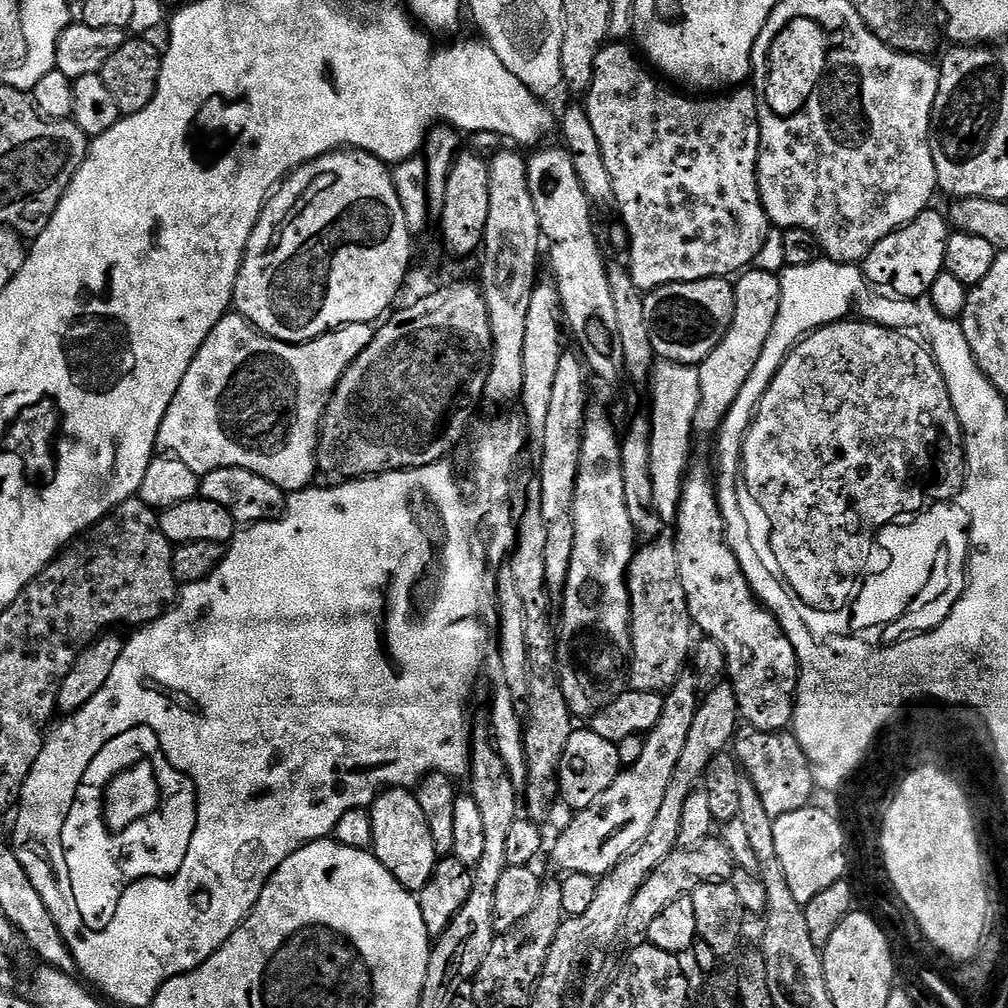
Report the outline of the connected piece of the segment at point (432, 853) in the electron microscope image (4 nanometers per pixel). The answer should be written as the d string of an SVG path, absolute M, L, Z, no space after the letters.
M385 788L370 805L374 838L371 851L394 874L394 878L413 894L419 894L436 869L436 847L430 838L430 826L426 826L426 814L418 806L415 791L406 788Z

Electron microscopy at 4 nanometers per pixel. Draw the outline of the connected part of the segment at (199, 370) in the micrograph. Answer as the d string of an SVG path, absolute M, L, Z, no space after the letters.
M229 314L222 317L218 326L214 326L214 330L210 330L206 342L202 342L198 354L190 362L190 370L186 370L186 378L182 378L182 382L178 386L178 394L174 394L174 398L162 418L162 426L158 430L156 439L157 445L165 453L177 456L179 460L186 462L186 466L190 466L190 470L194 470L199 477L219 468L241 468L250 470L254 474L262 474L262 478L266 478L266 482L274 482L274 486L278 486L285 494L300 492L313 483L312 475L317 475L318 472L316 447L320 441L320 423L332 397L332 392L338 386L342 374L346 374L346 370L354 362L354 358L358 358L358 354L362 354L362 350L366 350L366 346L370 346L373 335L372 324L344 324L336 331L328 332L316 340L307 340L305 344L287 344L281 340L264 336L245 316Z

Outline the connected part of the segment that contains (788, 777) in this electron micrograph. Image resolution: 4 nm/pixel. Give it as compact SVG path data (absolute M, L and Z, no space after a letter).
M751 726L737 727L734 755L743 775L754 782L754 790L758 790L762 797L766 814L774 818L782 814L794 814L794 810L802 810L813 803L812 792L815 793L817 787L812 777L812 763L791 731L759 732Z

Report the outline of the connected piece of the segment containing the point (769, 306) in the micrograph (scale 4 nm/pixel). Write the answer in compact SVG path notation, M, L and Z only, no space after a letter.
M755 266L739 273L734 284L734 322L730 322L726 338L722 338L722 342L718 342L718 346L714 346L714 350L710 350L708 357L698 366L700 401L698 414L694 418L694 432L697 437L715 437L723 426L728 411L746 386L746 380L750 374L754 374L758 358L762 358L762 346L766 346L766 338L770 338L770 330L774 330L781 302L782 286L777 273Z

